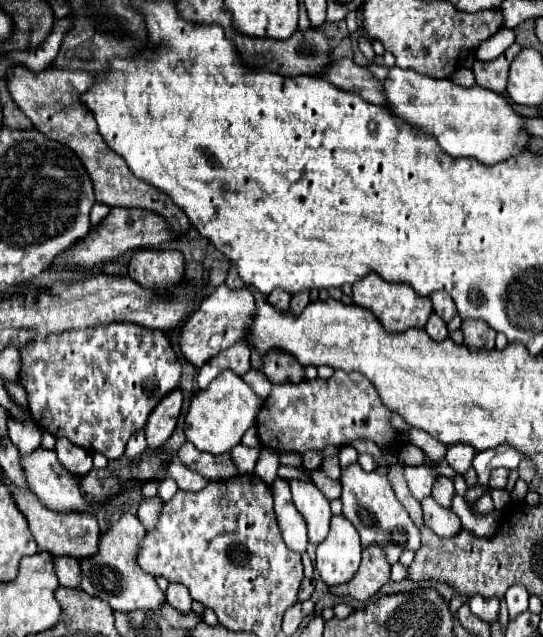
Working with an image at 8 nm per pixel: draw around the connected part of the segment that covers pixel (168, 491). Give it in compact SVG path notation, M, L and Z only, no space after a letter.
M166 477L164 481L160 481L160 487L158 487L158 493L156 493L156 495L158 495L162 501L168 501L168 499L174 497L176 491L178 491L176 481L174 481L172 477Z

